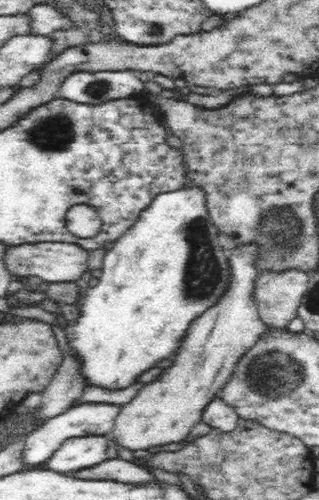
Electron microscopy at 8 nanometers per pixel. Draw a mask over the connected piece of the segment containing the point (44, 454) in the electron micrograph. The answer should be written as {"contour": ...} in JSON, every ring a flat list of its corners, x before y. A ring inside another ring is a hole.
{"contour":[[83,404,73,406,63,414,51,417,40,427,27,432,28,436,20,452,20,461,23,466,39,466,45,464,52,454,69,438,83,438,83,436,110,436,114,430,114,418,119,406,107,404]]}

